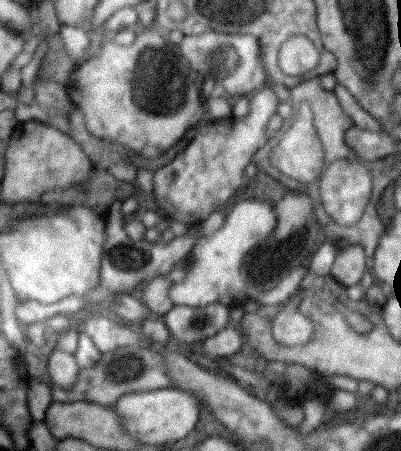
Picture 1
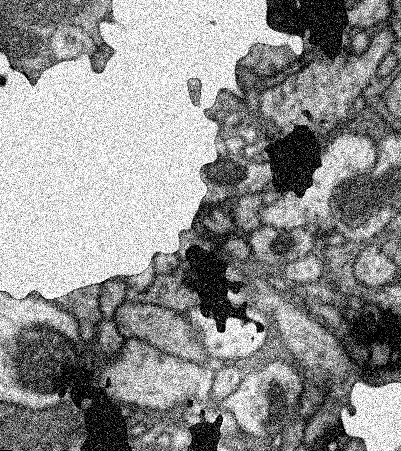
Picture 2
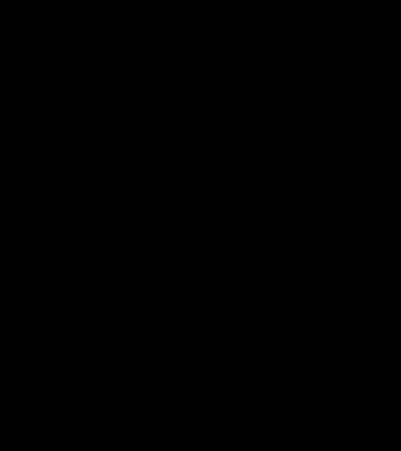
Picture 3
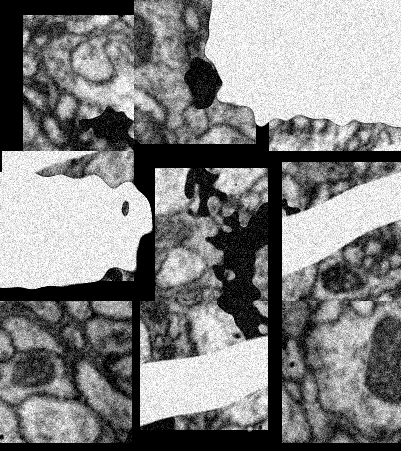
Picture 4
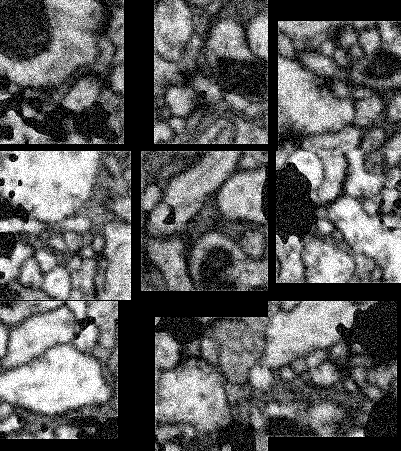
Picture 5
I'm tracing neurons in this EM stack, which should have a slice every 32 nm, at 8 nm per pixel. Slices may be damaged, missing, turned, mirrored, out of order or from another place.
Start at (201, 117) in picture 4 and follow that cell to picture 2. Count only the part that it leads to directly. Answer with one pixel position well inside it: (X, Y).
(111, 343)

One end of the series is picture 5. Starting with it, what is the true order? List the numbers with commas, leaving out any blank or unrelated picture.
5, 4, 1, 2

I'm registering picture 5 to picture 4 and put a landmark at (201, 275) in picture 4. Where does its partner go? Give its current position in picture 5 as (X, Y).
(251, 389)

